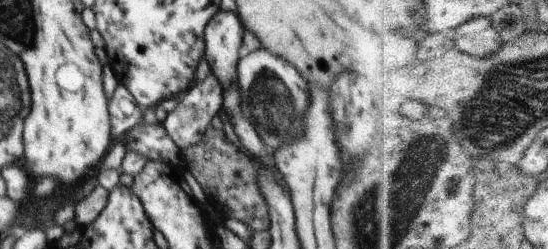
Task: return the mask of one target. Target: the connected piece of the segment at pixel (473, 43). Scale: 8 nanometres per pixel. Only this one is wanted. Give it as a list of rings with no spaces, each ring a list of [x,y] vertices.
[[[485,16],[469,20],[452,37],[456,41],[456,49],[479,58],[495,56],[506,44],[501,32],[495,27],[494,19]]]

